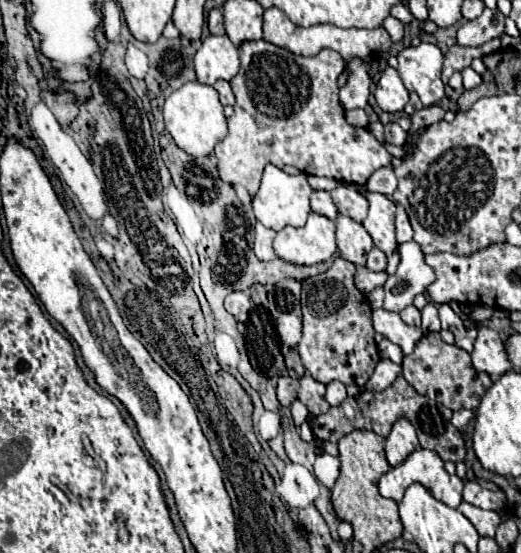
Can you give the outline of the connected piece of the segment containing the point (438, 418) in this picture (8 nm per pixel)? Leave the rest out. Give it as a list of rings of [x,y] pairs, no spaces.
[[[399,375],[399,377],[395,379],[395,383],[389,385],[389,387],[387,387],[385,391],[381,391],[381,393],[363,391],[359,397],[345,399],[341,405],[331,407],[327,413],[323,413],[323,415],[319,415],[319,417],[313,419],[311,429],[313,429],[313,433],[315,433],[317,439],[321,439],[321,441],[331,441],[331,443],[337,443],[343,435],[351,433],[353,429],[369,429],[369,431],[375,431],[375,433],[381,435],[381,437],[387,437],[389,431],[391,431],[391,425],[395,423],[395,419],[407,417],[407,419],[413,423],[413,427],[417,429],[421,447],[439,451],[439,455],[441,455],[443,461],[459,463],[459,461],[465,461],[467,449],[465,449],[463,435],[451,425],[450,420],[452,415],[453,411],[442,405],[438,405],[437,409],[437,405],[435,405],[431,399],[427,399],[427,397],[421,395],[421,393],[417,393],[417,391],[403,379],[403,375]]]

